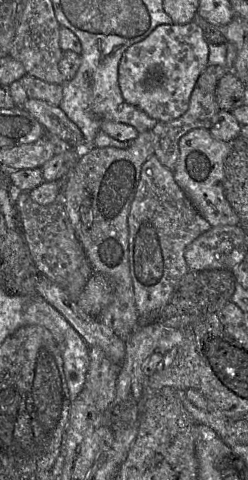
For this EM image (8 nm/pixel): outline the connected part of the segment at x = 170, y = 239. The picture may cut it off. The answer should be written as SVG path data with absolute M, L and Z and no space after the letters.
M153 154L142 166L140 181L128 216L129 268L139 323L151 312L159 311L168 304L180 280L189 271L184 256L186 247L210 228L209 222L201 216L176 183L173 172Z

